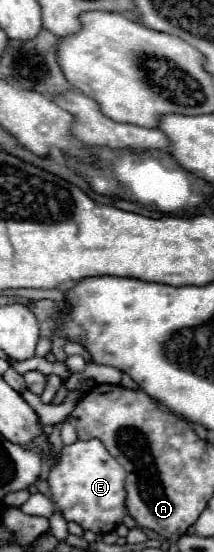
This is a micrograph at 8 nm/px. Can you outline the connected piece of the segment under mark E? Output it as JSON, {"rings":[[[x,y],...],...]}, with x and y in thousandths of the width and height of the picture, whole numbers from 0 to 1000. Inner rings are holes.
{"rings":[[[458,795],[355,799],[308,806],[243,842],[224,875],[243,900],[196,893],[140,897],[140,904],[93,918],[121,933],[234,937],[252,922],[280,922],[308,944],[355,944],[383,958],[421,958],[449,969],[486,969],[533,962],[551,947],[570,947],[589,933],[579,918],[579,864],[589,853],[505,824],[495,810]]]}

